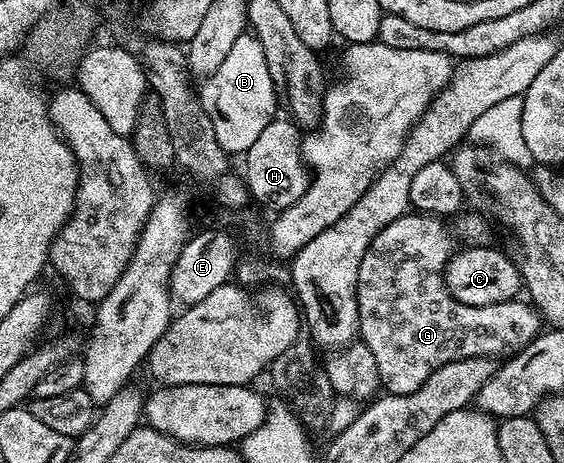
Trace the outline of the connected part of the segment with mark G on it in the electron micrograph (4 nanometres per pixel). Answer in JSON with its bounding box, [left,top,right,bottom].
[357,213,543,395]

